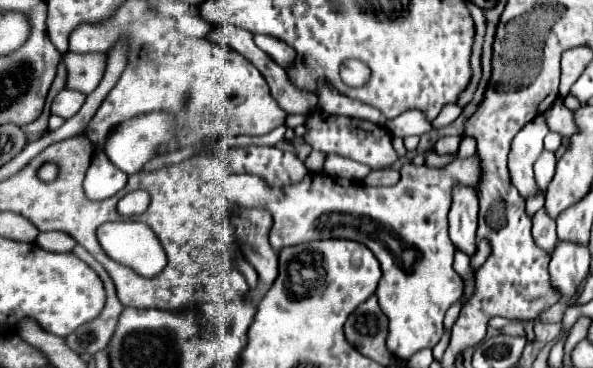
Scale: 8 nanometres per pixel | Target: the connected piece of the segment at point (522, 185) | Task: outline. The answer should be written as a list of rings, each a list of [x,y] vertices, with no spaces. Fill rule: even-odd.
[[[536,117],[526,127],[518,131],[512,141],[512,149],[508,155],[508,169],[514,187],[520,191],[522,197],[536,193],[538,185],[534,181],[534,161],[542,153],[542,141],[548,133],[548,127],[542,117]]]

